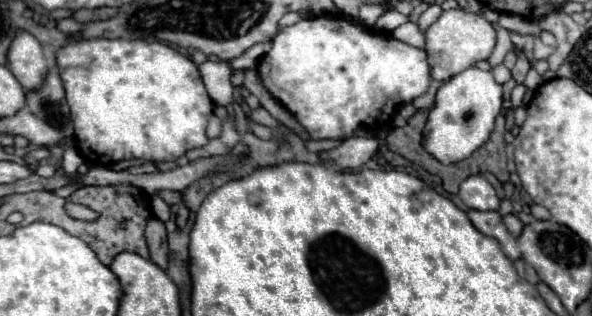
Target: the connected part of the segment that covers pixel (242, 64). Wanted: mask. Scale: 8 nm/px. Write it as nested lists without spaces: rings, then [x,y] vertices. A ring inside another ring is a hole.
[[[272,40],[256,44],[246,50],[242,56],[229,61],[229,64],[234,70],[254,68],[258,64],[258,60],[260,60],[271,47]]]

